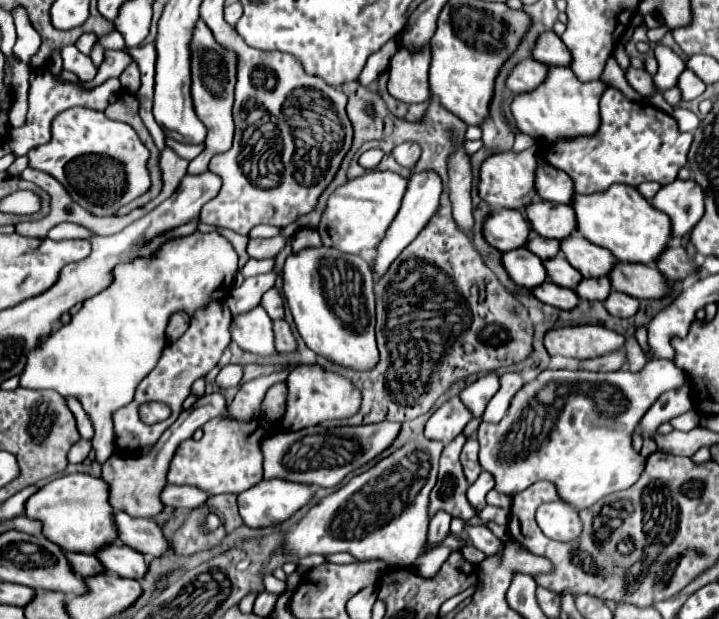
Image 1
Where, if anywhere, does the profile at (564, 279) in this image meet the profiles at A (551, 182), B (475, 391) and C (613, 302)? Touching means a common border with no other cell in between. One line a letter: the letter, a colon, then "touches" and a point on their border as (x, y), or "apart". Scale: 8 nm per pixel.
A: apart
B: apart
C: apart

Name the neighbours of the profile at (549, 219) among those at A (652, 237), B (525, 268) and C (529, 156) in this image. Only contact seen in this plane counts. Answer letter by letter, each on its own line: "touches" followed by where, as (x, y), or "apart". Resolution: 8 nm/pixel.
A: touches (575, 216)
B: apart
C: touches (530, 204)

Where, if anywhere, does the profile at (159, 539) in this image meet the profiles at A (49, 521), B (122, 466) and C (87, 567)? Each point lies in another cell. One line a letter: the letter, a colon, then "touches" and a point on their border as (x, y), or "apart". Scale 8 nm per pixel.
A: touches (116, 527)
B: touches (132, 516)
C: apart

